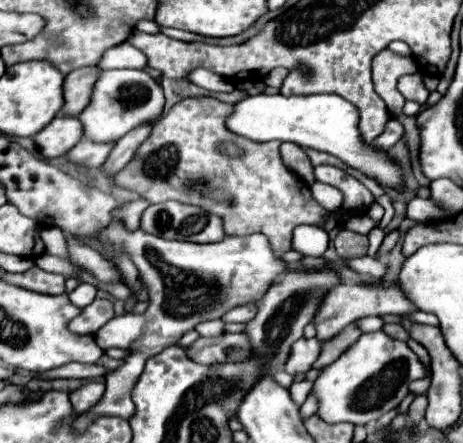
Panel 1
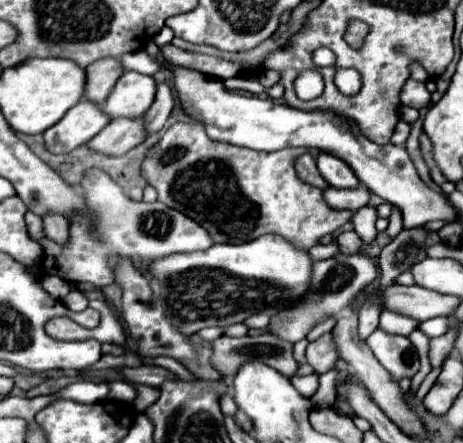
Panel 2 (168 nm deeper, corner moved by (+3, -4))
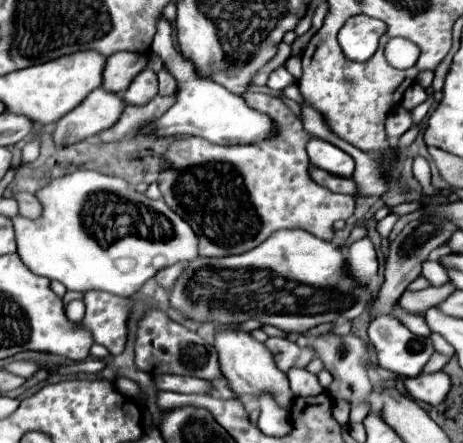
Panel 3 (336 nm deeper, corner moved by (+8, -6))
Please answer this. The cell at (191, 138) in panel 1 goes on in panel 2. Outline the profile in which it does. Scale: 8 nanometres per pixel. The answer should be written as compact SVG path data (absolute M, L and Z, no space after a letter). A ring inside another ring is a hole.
M175 123L171 125L161 141L151 147L141 163L141 177L157 189L159 201L169 205L171 209L179 209L187 217L195 219L199 225L203 225L215 243L247 243L253 241L265 233L281 235L297 249L309 249L317 245L317 241L327 235L335 233L341 225L345 225L351 219L351 211L337 211L331 209L323 197L321 189L303 183L295 169L293 161L299 157L305 149L281 149L273 153L257 153L245 147L235 147L229 143L213 141L207 137L205 127L195 123Z

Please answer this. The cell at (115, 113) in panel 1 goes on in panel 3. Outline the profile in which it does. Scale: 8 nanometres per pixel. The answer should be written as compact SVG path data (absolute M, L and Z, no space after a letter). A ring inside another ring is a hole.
M144 69L120 95L128 105L144 105L152 97L156 97L156 93L158 93L158 77L152 69Z

